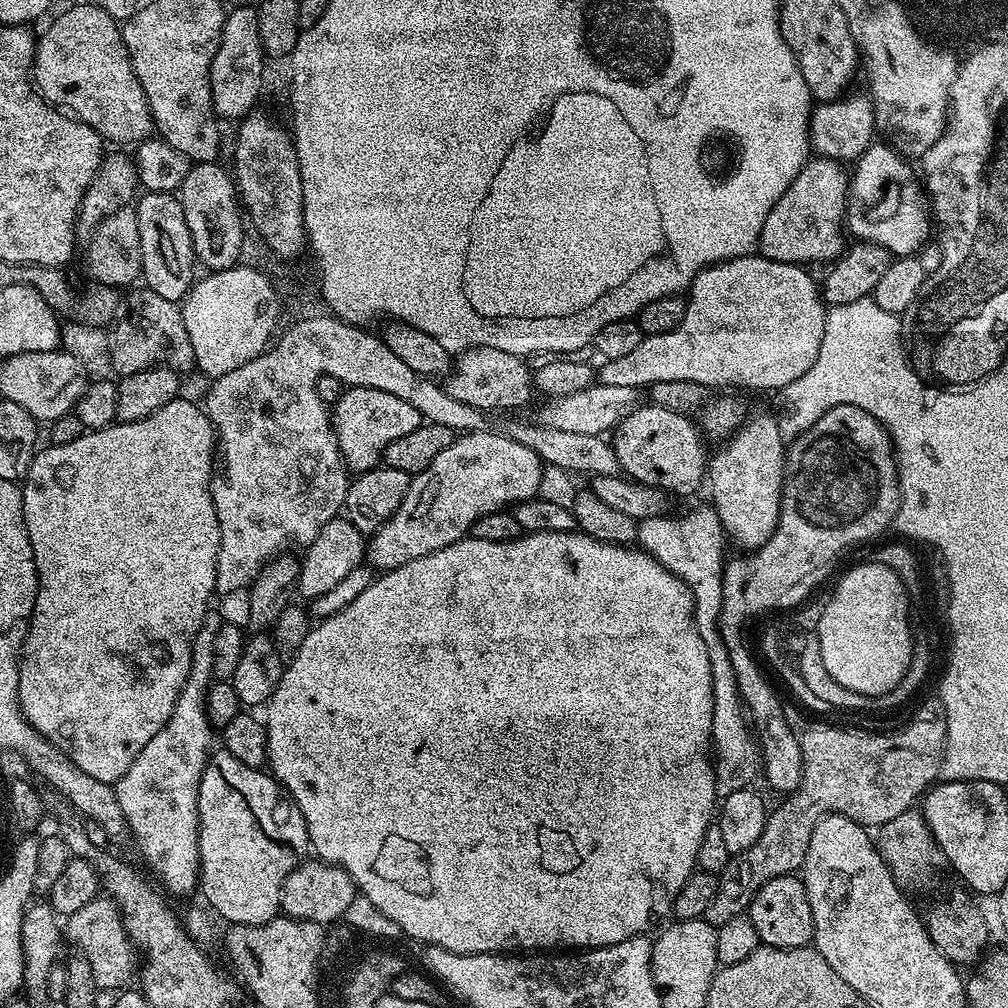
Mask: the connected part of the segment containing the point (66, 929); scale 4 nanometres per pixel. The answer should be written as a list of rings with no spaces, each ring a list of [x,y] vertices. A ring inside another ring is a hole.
[[[101,894],[95,900],[86,902],[82,910],[74,910],[74,914],[67,917],[62,932],[67,943],[69,940],[76,947],[73,949],[90,962],[90,970],[94,974],[97,989],[116,988],[115,990],[120,990],[131,985],[128,984],[131,980],[133,983],[138,972],[138,956],[124,929],[124,919],[120,916],[119,906],[107,895]]]

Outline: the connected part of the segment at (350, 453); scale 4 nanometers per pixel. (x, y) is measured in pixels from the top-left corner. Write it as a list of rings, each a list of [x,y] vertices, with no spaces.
[[[345,387],[344,393],[331,405],[330,415],[332,417],[332,429],[336,435],[336,441],[340,447],[340,457],[352,474],[368,472],[377,467],[384,459],[386,446],[390,442],[395,442],[398,438],[403,438],[405,434],[410,434],[410,430],[418,430],[422,423],[421,414],[407,402],[402,402],[386,390],[374,390],[373,388],[353,388]]]

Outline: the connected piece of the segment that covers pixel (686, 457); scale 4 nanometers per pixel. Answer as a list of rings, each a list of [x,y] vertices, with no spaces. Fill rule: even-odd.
[[[651,402],[635,408],[614,429],[614,447],[621,469],[639,484],[649,484],[670,494],[690,495],[699,486],[700,479],[705,479],[706,456],[704,460],[701,429],[688,420],[691,419],[683,412],[659,408]]]

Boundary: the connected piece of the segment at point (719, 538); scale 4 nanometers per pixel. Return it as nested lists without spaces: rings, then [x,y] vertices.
[[[706,504],[681,520],[670,516],[651,516],[637,523],[637,543],[662,566],[687,583],[692,589],[693,616],[696,629],[708,648],[723,648],[720,614],[723,604],[723,576],[726,563],[726,533],[716,508]]]

